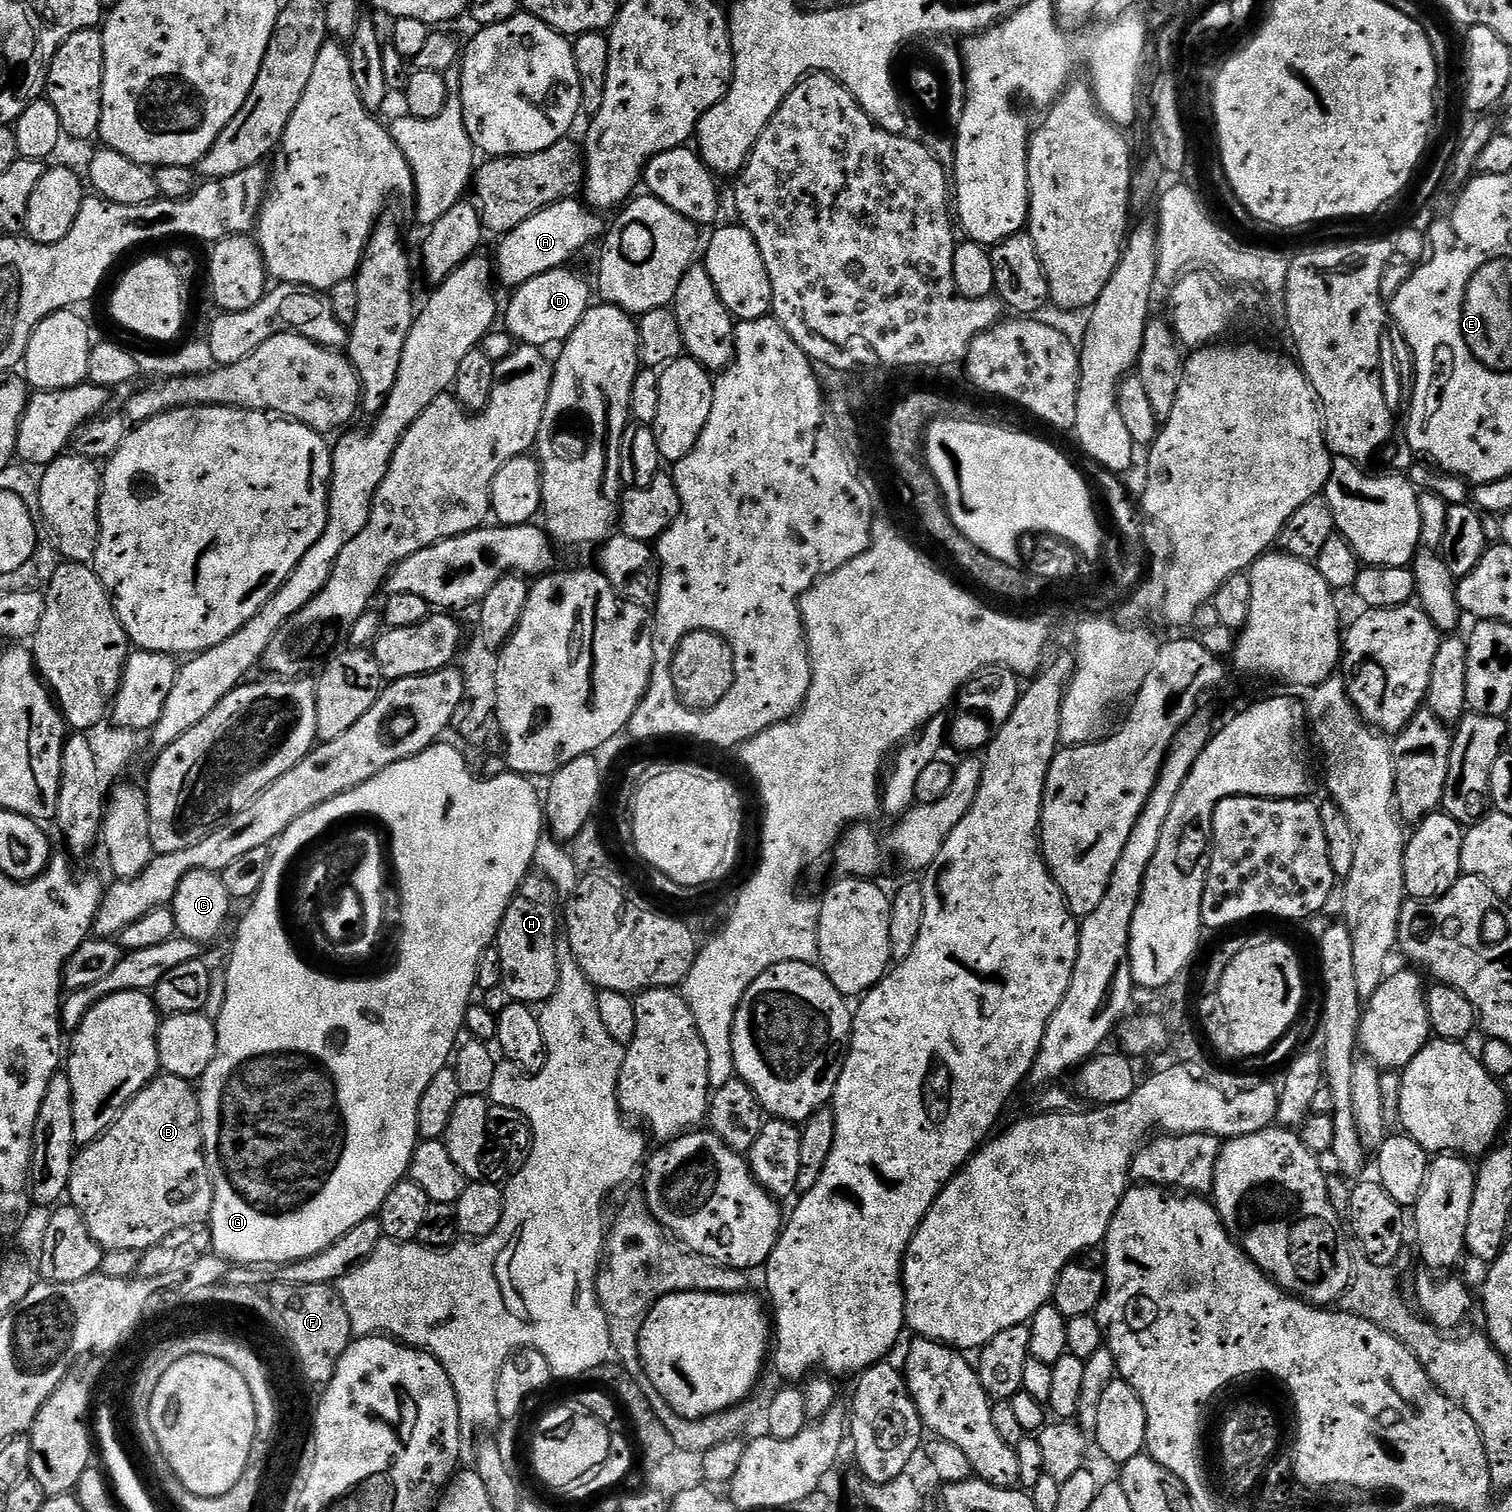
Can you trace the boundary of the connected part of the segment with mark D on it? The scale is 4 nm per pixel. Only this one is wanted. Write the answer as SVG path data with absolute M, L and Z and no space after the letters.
M565 266L530 278L530 282L520 285L511 296L508 309L505 312L503 309L502 312L503 327L513 341L544 350L547 349L547 344L552 344L555 340L567 340L578 322L582 322L593 303L594 288L589 277L587 280L582 273L575 272L572 266Z

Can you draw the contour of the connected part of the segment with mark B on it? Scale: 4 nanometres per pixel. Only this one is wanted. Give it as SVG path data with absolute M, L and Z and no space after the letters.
M167 1074L157 1075L144 1087L132 1101L126 1105L99 1139L93 1140L91 1144L85 1144L77 1151L70 1170L70 1182L66 1193L71 1207L77 1208L94 1238L105 1252L110 1251L134 1251L143 1254L148 1248L152 1248L162 1238L174 1234L174 1230L189 1228L195 1224L205 1223L212 1215L212 1179L206 1166L204 1147L202 1146L202 1134L200 1133L200 1097L197 1089L189 1081L169 1076Z

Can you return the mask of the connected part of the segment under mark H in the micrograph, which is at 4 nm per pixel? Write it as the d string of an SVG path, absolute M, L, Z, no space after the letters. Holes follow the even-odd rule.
M543 874L524 877L520 889L514 894L500 928L496 932L494 946L502 966L500 987L509 1001L529 1006L543 1005L558 986L560 963L556 957L556 924L558 928L558 893ZM536 875L536 876L535 876Z

